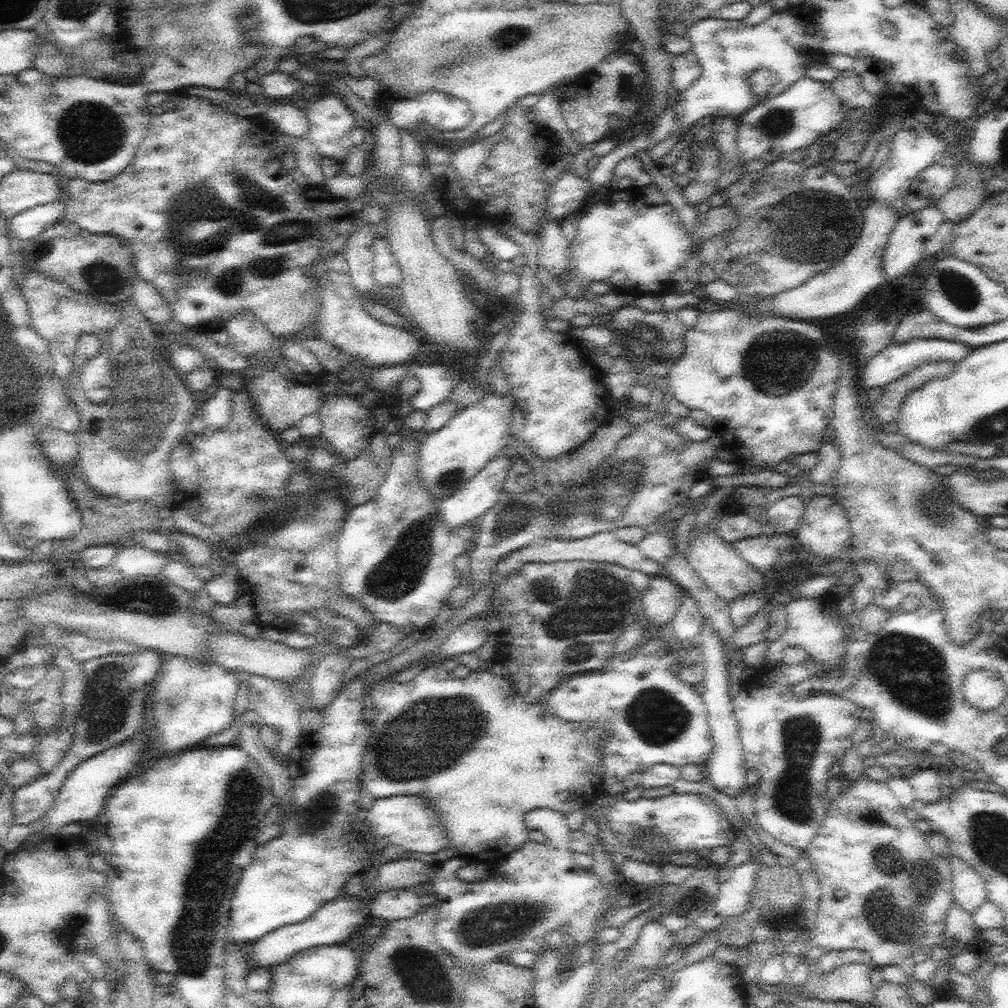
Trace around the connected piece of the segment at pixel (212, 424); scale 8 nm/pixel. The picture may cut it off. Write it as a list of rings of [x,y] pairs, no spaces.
[[[214,386],[214,392],[211,394],[208,403],[204,406],[202,414],[203,422],[211,431],[228,426],[232,420],[233,402],[235,390],[224,388],[223,386]]]

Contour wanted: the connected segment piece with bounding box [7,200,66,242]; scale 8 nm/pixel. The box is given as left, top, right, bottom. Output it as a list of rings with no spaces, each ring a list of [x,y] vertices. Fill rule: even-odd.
[[[56,200],[34,206],[7,220],[10,237],[30,241],[65,218],[65,202]]]

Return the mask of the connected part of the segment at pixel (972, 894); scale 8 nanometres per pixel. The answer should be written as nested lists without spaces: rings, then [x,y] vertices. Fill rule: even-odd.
[[[951,855],[953,872],[953,897],[958,906],[974,914],[984,902],[988,901],[986,876],[976,872],[972,866],[958,856]]]

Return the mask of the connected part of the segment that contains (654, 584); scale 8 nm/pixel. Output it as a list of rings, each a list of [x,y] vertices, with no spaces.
[[[664,574],[651,578],[648,590],[643,594],[643,610],[641,614],[647,617],[649,625],[661,626],[667,629],[674,616],[676,616],[676,612],[680,608],[685,594],[685,589]]]

